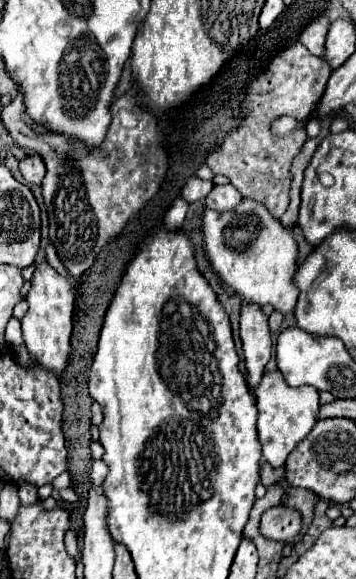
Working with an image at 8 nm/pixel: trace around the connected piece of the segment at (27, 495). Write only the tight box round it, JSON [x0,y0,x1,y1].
[19,485,39,505]

